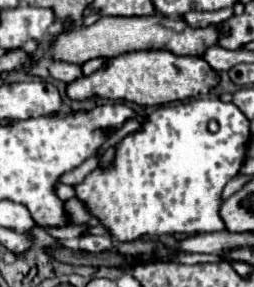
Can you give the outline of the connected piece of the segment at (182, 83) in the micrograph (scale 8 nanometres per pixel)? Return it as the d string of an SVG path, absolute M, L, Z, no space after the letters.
M131 51L109 59L99 71L89 77L79 77L67 85L67 95L71 99L83 101L91 95L99 95L113 101L129 101L137 105L165 105L195 95L207 95L219 83L219 73L209 67L203 57L185 55L179 57L171 51Z

